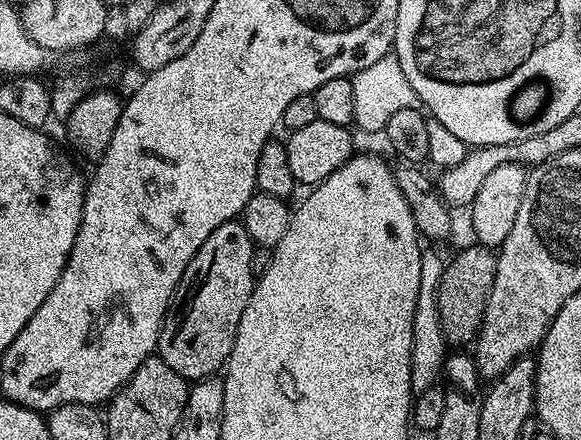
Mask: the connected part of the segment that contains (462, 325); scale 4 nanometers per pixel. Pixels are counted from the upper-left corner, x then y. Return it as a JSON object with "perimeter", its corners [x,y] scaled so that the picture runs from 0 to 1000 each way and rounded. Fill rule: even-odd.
{"perimeter":[[[811,552],[780,593],[764,605],[764,623],[750,664],[754,725],[761,734],[761,761],[778,789],[806,789],[819,773],[826,736],[843,680],[843,652],[850,652],[854,575],[838,557]]]}

